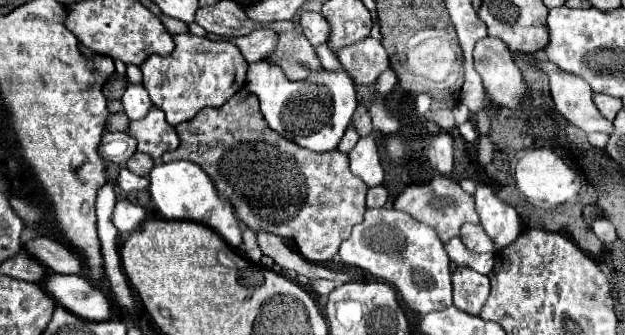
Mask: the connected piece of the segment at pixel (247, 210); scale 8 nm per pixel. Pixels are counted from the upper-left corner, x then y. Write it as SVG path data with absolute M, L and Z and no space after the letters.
M249 93L245 99L243 99L243 95L233 95L223 107L217 107L217 109L207 107L207 109L199 111L199 115L195 115L195 119L179 123L175 127L175 131L177 131L181 143L175 151L167 151L161 157L165 163L171 163L175 159L187 159L191 163L199 163L199 167L203 167L203 171L215 183L217 193L235 207L237 217L249 229L253 229L257 233L267 231L267 233L281 235L285 239L293 239L299 253L309 261L315 261L315 263L331 261L337 255L339 245L347 239L347 235L351 235L353 225L363 221L363 215L367 209L365 207L367 185L359 177L355 177L349 169L347 155L359 141L359 135L355 133L355 129L351 125L345 131L345 135L337 147L341 153L339 151L313 153L313 151L303 149L297 143L287 141L281 135L277 135L265 123L257 97L253 93Z

